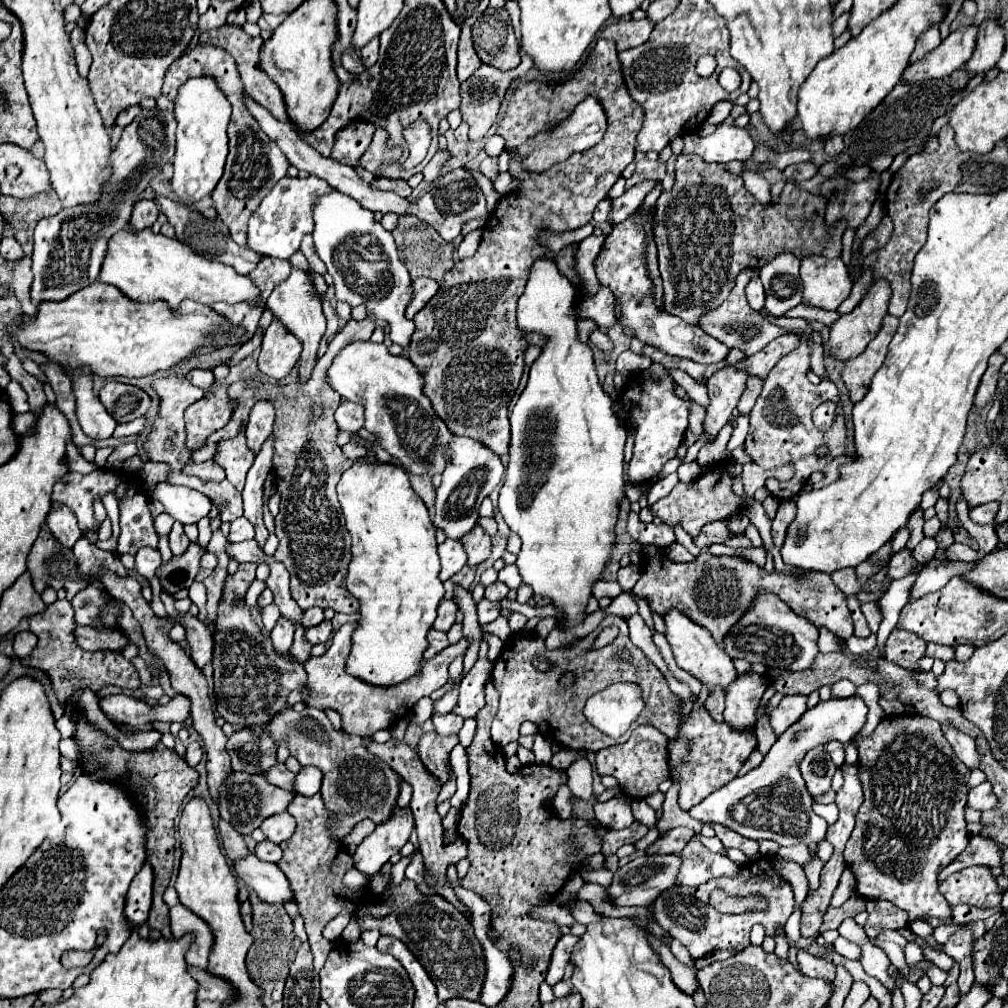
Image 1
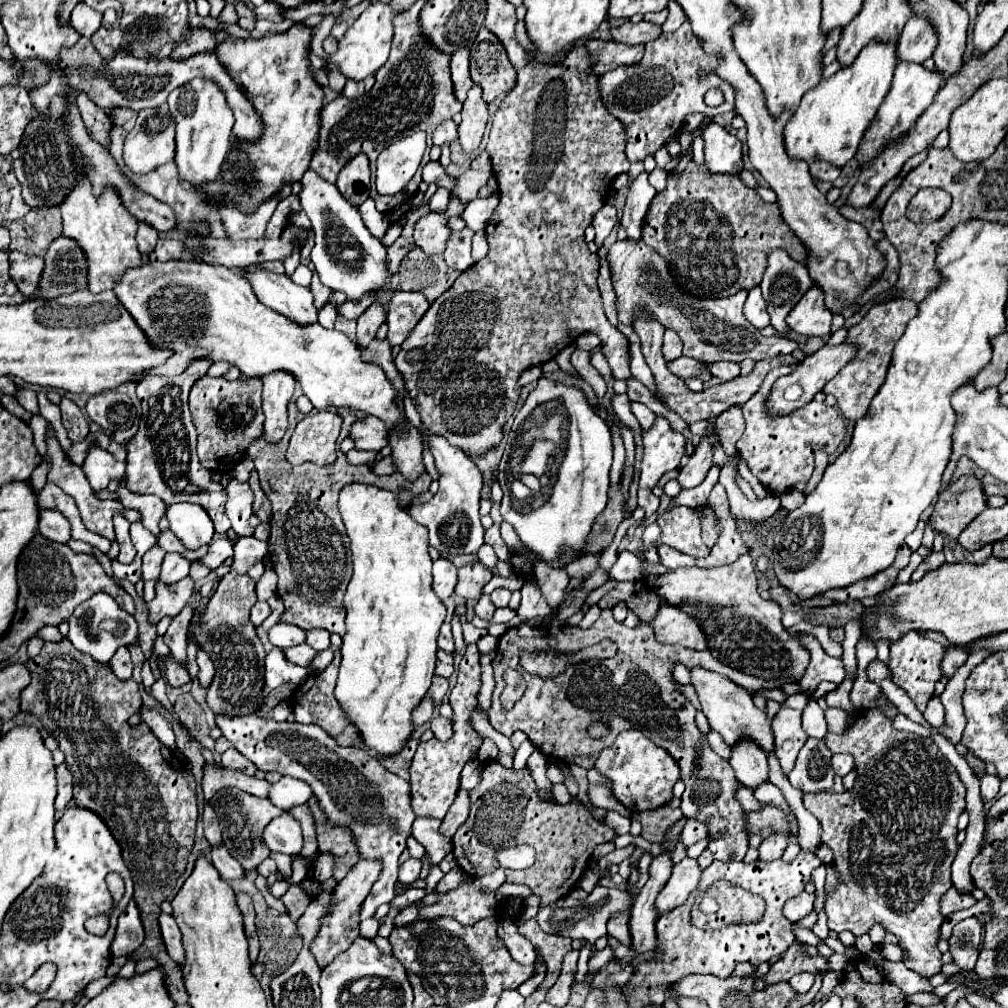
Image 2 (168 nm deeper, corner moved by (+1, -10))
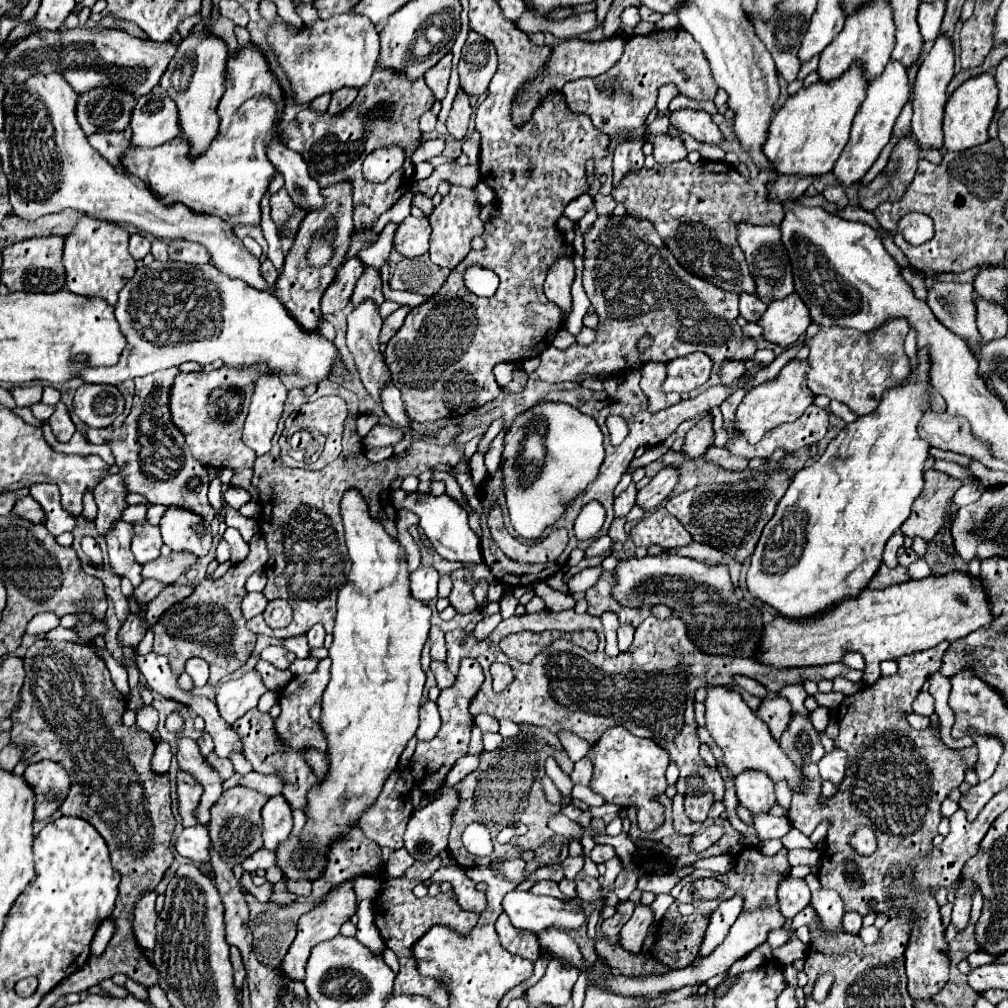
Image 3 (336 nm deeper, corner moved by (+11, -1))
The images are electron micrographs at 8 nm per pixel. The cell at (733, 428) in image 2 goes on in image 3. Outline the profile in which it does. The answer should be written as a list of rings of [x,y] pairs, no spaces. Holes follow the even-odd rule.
[[[704,416],[702,420],[696,422],[696,426],[692,426],[684,438],[684,446],[680,450],[680,454],[684,454],[686,458],[694,460],[694,458],[700,458],[710,442],[714,438],[714,428],[712,428],[712,416]]]

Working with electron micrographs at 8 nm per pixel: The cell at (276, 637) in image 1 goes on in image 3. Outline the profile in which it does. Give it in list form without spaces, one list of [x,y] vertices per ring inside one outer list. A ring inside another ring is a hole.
[[[256,670],[246,672],[240,678],[232,678],[216,686],[216,706],[220,716],[234,724],[240,716],[244,716],[248,710],[256,708],[258,698],[264,694],[264,684]]]

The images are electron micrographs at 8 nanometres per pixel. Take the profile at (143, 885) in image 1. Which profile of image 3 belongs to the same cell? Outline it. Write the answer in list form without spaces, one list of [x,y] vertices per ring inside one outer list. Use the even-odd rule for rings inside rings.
[[[104,920],[104,922],[100,924],[100,928],[96,930],[94,940],[92,940],[92,946],[90,946],[90,954],[92,954],[92,956],[100,956],[100,954],[104,952],[108,940],[112,938],[112,932],[114,932],[112,920]]]

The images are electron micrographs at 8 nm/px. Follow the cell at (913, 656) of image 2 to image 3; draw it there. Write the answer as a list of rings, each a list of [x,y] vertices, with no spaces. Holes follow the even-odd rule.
[[[950,642],[936,648],[902,656],[898,660],[898,674],[878,678],[872,686],[864,686],[852,696],[846,696],[838,708],[840,734],[834,740],[836,748],[846,750],[848,768],[838,792],[826,802],[818,804],[820,784],[812,792],[792,798],[790,822],[800,832],[814,832],[820,820],[832,820],[822,852],[822,870],[818,880],[822,888],[836,890],[844,900],[844,910],[856,910],[860,916],[868,912],[898,916],[906,908],[916,910],[916,922],[906,948],[908,994],[912,1000],[932,1000],[948,982],[950,958],[944,926],[938,904],[932,892],[920,892],[908,876],[904,876],[904,860],[932,850],[932,838],[938,834],[940,804],[952,788],[964,782],[972,758],[964,750],[950,750],[936,736],[934,730],[914,730],[904,714],[913,712],[912,704],[930,674],[942,666],[942,656]],[[858,826],[870,826],[878,838],[878,850],[872,856],[860,856],[848,846],[848,838]]]

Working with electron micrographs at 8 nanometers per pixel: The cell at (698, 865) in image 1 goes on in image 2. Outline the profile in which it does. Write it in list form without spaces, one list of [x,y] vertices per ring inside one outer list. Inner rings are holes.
[[[684,857],[680,863],[676,863],[670,881],[656,899],[656,909],[660,911],[660,915],[682,905],[688,899],[688,895],[696,891],[700,877],[702,877],[702,869],[698,865],[698,859]]]

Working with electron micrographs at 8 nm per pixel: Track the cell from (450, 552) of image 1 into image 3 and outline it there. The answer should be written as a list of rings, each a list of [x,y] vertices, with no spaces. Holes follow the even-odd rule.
[[[418,568],[410,574],[410,596],[420,602],[430,602],[438,592],[438,572],[434,568]]]

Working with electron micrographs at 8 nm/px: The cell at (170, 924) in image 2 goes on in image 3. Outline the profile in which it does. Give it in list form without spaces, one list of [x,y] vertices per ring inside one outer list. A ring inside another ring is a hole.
[[[146,892],[134,904],[134,920],[132,920],[132,934],[140,948],[152,950],[156,946],[156,912],[154,912],[156,892]]]

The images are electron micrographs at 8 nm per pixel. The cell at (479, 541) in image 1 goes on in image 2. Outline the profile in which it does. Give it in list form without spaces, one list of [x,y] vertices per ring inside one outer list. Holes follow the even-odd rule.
[[[472,561],[458,569],[458,585],[456,593],[464,599],[478,599],[482,587],[492,579],[490,569],[482,561]]]

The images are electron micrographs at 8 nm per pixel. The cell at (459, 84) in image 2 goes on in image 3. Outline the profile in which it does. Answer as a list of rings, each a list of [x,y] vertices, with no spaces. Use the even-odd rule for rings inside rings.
[[[446,54],[434,68],[430,68],[424,74],[424,80],[428,88],[434,92],[436,100],[442,100],[446,96],[446,86],[450,80],[450,66],[452,66],[452,54]]]

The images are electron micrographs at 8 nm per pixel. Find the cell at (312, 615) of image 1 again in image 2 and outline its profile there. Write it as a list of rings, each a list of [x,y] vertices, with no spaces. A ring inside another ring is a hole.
[[[310,629],[306,643],[316,651],[324,651],[330,647],[330,633],[326,629]]]

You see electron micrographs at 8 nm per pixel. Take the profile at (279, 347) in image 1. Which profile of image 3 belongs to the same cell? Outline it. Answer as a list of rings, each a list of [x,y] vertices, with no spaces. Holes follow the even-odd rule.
[[[276,374],[262,376],[256,382],[256,390],[242,434],[242,442],[252,448],[256,456],[262,456],[272,448],[272,436],[276,434],[278,420],[282,418],[286,394],[288,392]]]

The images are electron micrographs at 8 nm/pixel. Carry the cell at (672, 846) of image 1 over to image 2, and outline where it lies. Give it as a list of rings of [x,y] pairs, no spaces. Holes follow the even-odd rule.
[[[690,819],[690,821],[686,823],[684,835],[682,835],[684,847],[690,847],[690,845],[694,845],[696,841],[700,841],[700,839],[704,839],[704,837],[706,837],[706,825],[702,825],[702,823],[696,821],[696,819]]]

